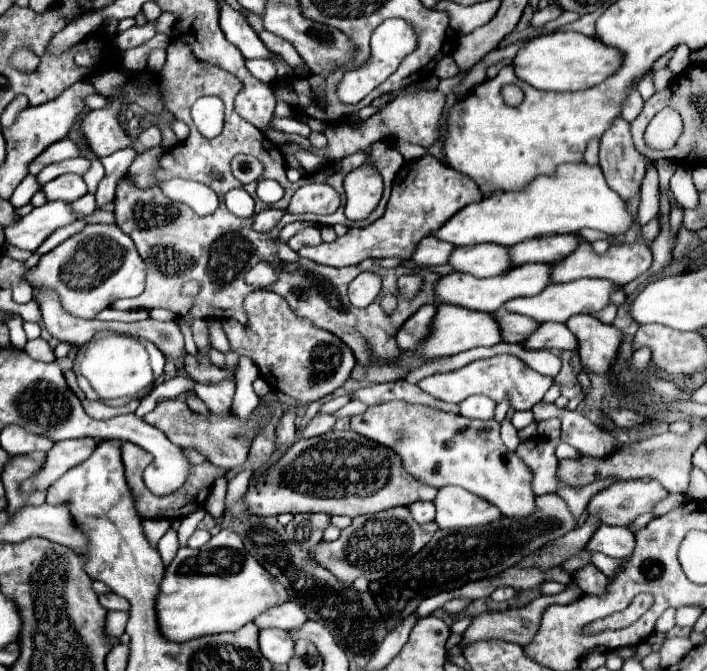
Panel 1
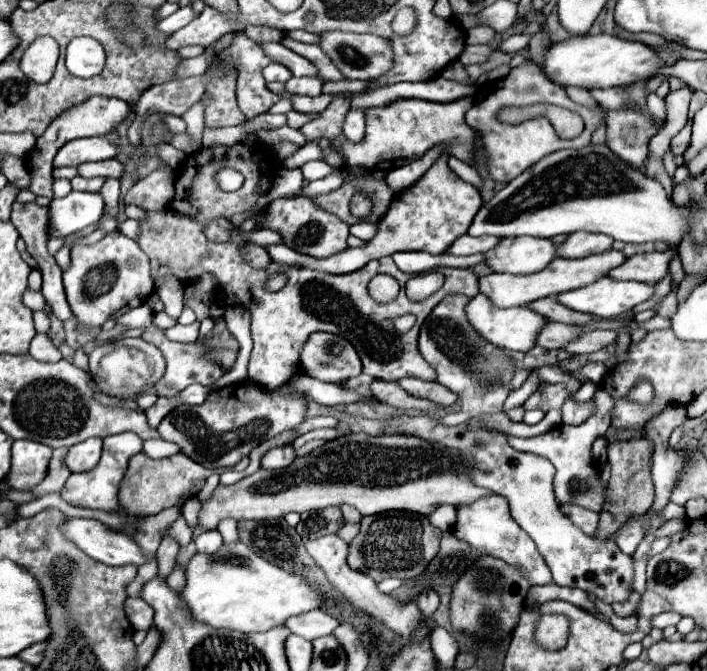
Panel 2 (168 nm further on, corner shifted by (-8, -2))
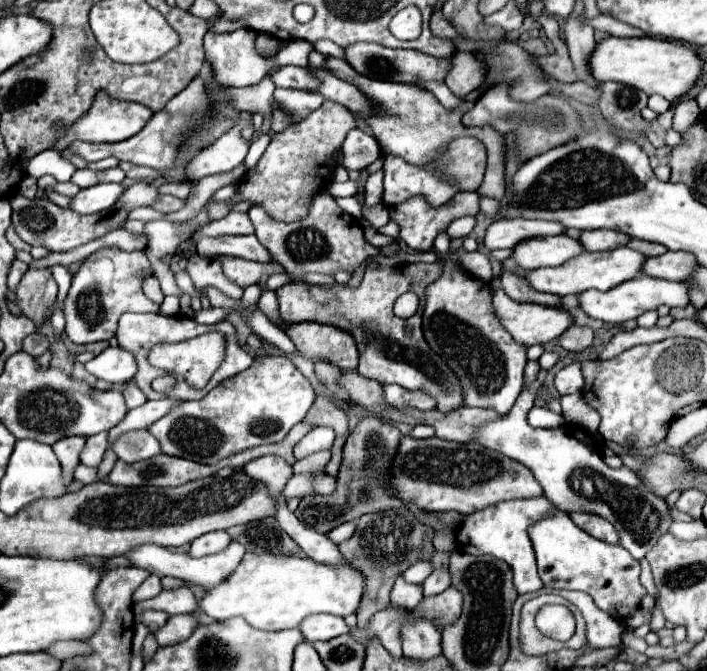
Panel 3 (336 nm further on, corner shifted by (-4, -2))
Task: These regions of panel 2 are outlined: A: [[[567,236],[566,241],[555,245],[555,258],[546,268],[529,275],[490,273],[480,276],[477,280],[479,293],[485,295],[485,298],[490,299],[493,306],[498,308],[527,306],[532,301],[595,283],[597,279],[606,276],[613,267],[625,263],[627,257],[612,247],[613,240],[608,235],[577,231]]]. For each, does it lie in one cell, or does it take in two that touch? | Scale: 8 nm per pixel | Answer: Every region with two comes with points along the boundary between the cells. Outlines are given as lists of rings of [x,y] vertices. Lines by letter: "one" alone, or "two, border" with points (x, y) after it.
A: two, border (613, 248), (573, 259), (555, 258)

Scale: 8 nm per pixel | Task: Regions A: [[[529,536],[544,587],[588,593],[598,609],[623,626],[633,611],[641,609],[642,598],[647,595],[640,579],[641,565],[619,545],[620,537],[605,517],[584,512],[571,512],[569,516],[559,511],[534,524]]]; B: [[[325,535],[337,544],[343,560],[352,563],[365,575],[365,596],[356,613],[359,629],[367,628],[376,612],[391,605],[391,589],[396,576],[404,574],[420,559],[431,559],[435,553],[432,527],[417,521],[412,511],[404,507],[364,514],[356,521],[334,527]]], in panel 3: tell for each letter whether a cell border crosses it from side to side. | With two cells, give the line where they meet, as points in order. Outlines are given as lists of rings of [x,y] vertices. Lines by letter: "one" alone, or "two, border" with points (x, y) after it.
A: two, border (569, 516), (575, 524), (599, 540), (618, 545)
B: two, border (356, 521), (356, 528), (351, 535), (337, 544)

